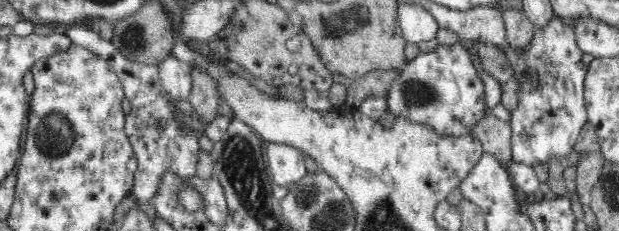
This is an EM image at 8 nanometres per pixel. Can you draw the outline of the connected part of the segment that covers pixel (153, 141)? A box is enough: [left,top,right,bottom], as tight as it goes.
[65,23,201,204]

